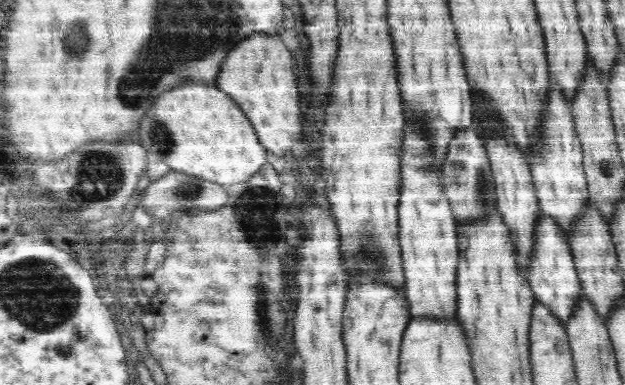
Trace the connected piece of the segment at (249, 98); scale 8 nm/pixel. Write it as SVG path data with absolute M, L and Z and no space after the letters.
M247 36L239 48L227 56L215 84L223 88L243 108L267 151L283 157L301 138L301 112L297 80L293 76L293 53L277 36Z

